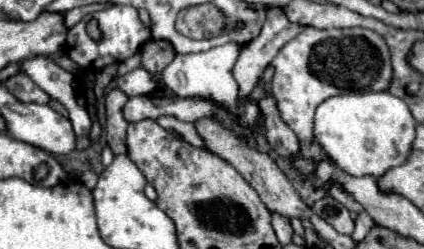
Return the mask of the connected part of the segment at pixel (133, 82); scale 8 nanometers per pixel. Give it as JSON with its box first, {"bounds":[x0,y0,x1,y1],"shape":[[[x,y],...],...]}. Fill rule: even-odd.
{"bounds":[117,67,155,97],"shape":[[[137,67],[131,73],[119,77],[117,87],[129,97],[133,97],[133,95],[151,95],[153,89],[155,89],[155,81],[145,69]]]}

